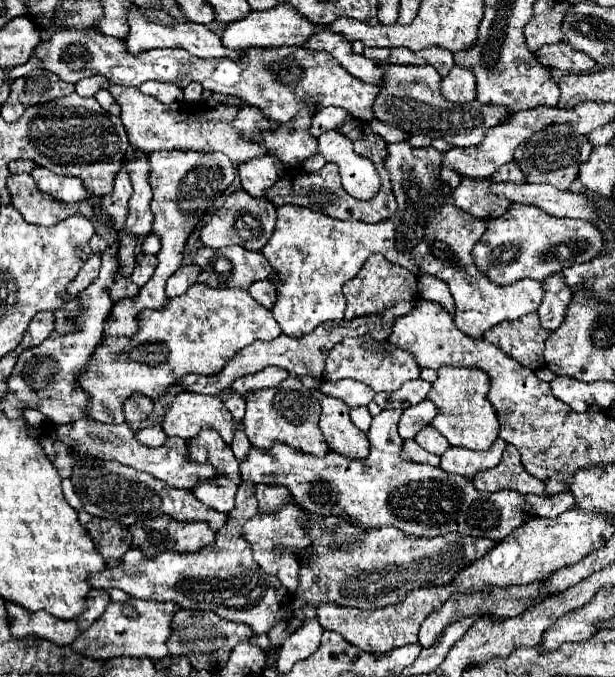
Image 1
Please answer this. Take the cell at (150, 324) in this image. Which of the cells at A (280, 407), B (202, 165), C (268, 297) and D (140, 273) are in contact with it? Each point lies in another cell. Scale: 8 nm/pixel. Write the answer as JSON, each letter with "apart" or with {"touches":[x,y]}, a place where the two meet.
{"A":"apart","B":{"touches":[137,321]},"C":{"touches":[257,301]},"D":"apart"}

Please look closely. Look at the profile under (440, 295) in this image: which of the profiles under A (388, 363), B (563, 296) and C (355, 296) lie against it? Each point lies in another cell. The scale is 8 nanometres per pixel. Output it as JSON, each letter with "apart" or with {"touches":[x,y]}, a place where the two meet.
{"A":"apart","B":"apart","C":{"touches":[417,287]}}

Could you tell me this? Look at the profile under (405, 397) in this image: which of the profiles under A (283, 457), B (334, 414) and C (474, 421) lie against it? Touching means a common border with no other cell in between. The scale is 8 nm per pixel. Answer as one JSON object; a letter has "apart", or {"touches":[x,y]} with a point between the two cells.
{"A":{"touches":[393,408]},"B":"apart","C":{"touches":[429,391]}}

